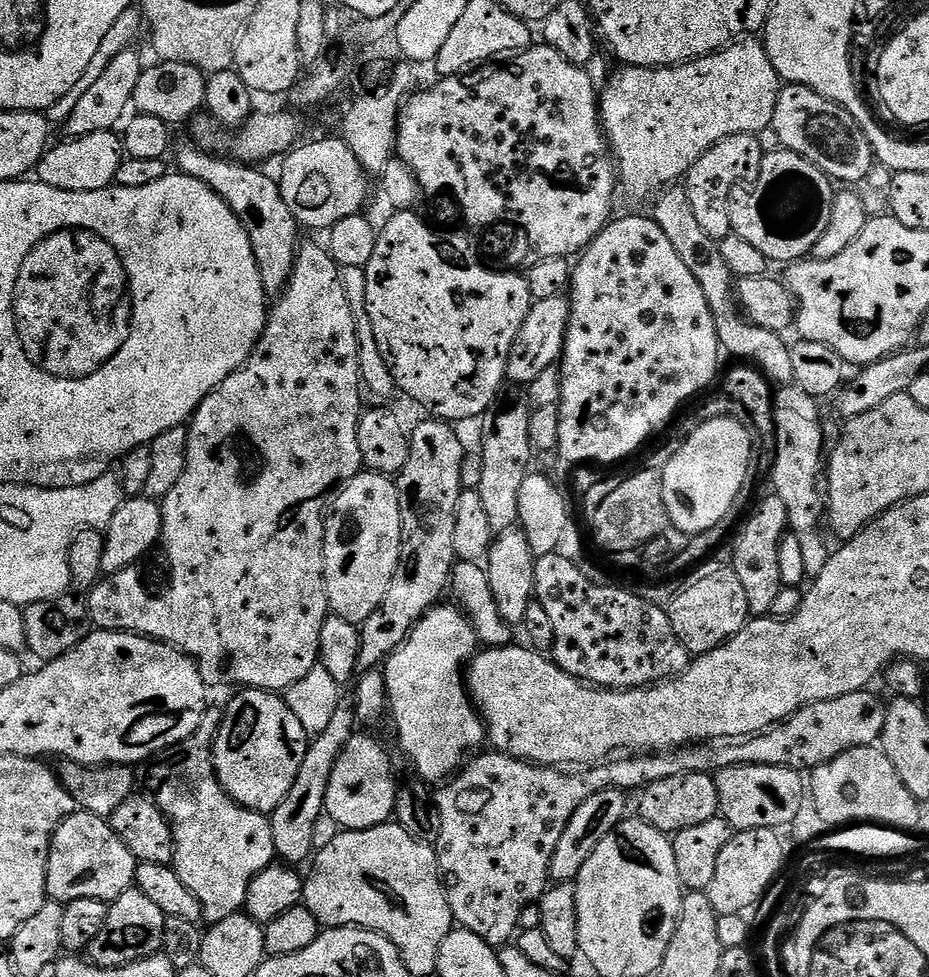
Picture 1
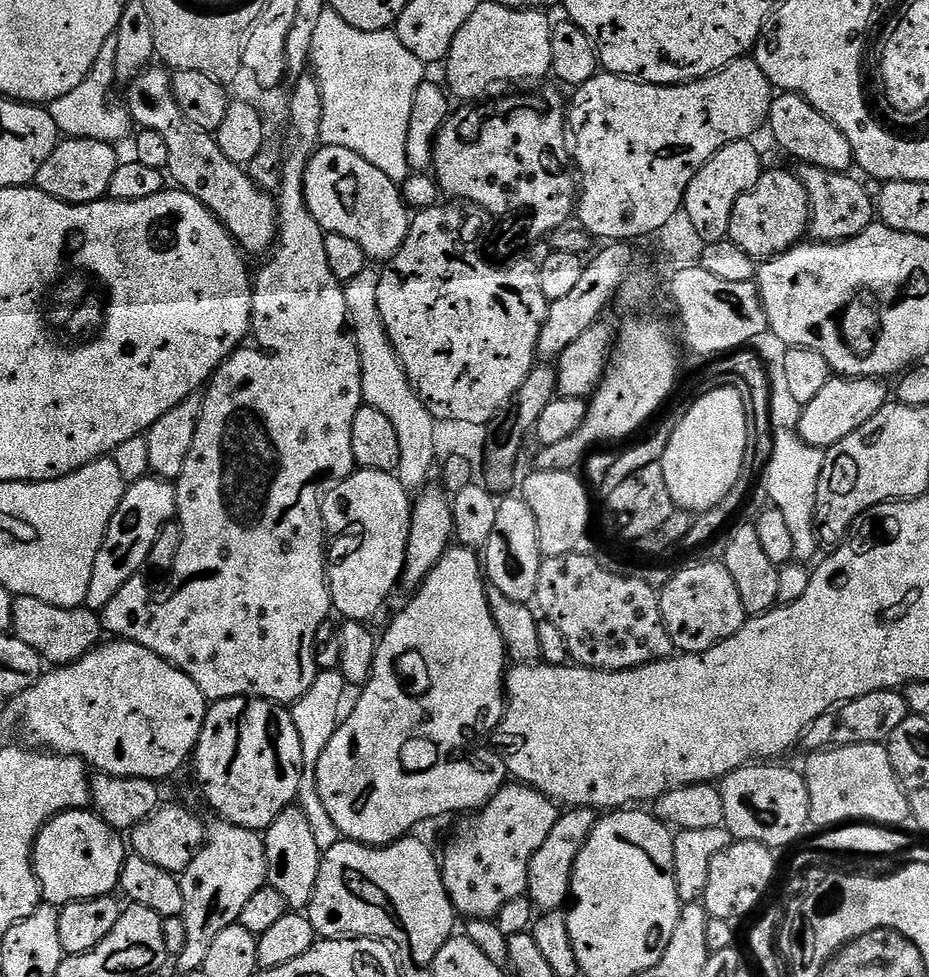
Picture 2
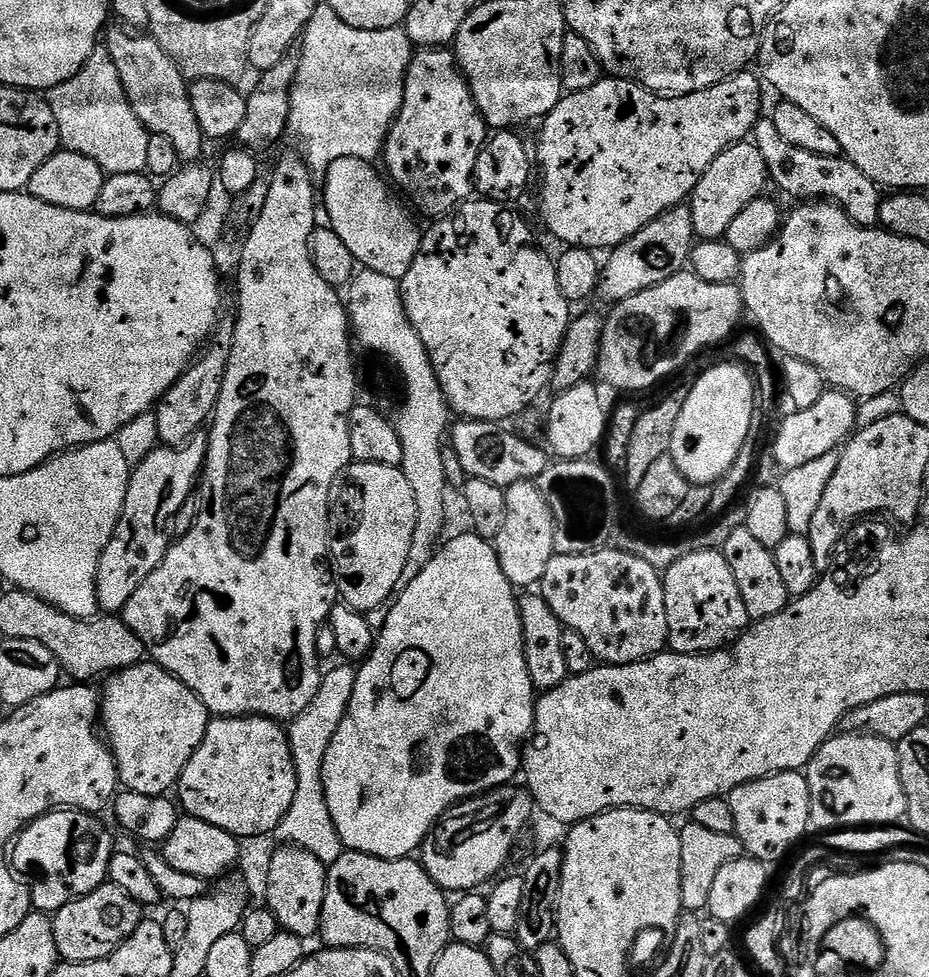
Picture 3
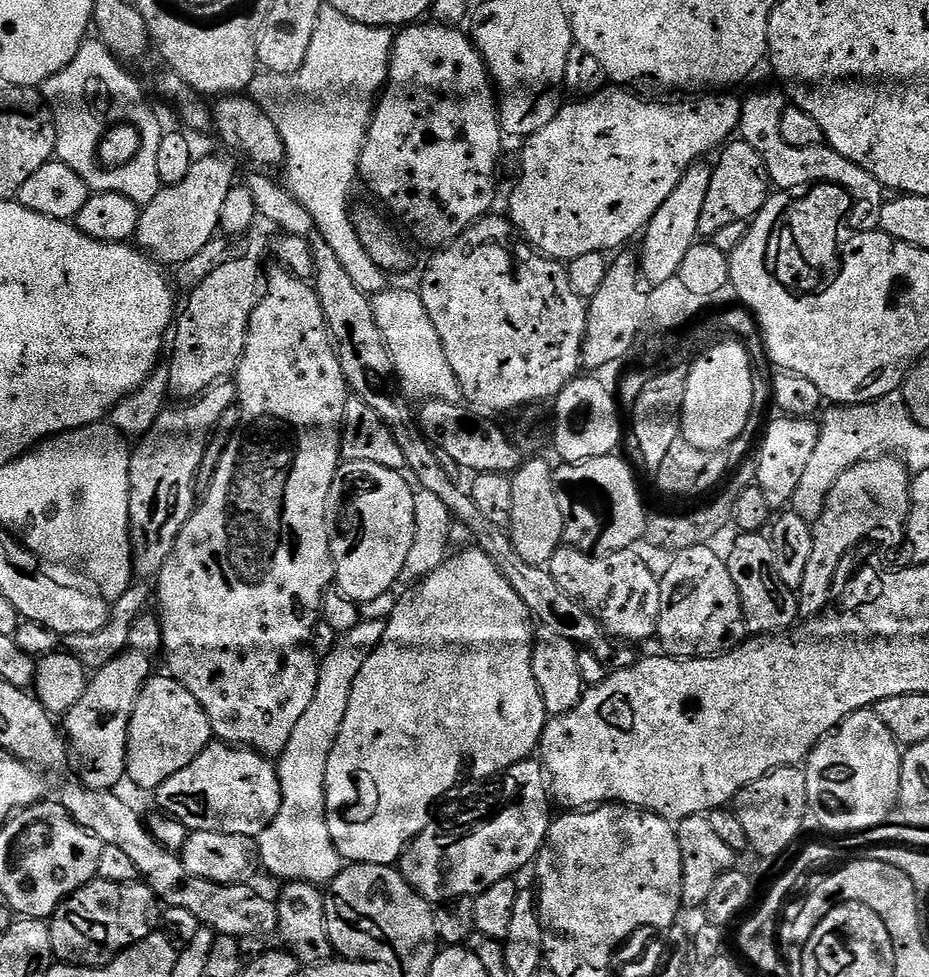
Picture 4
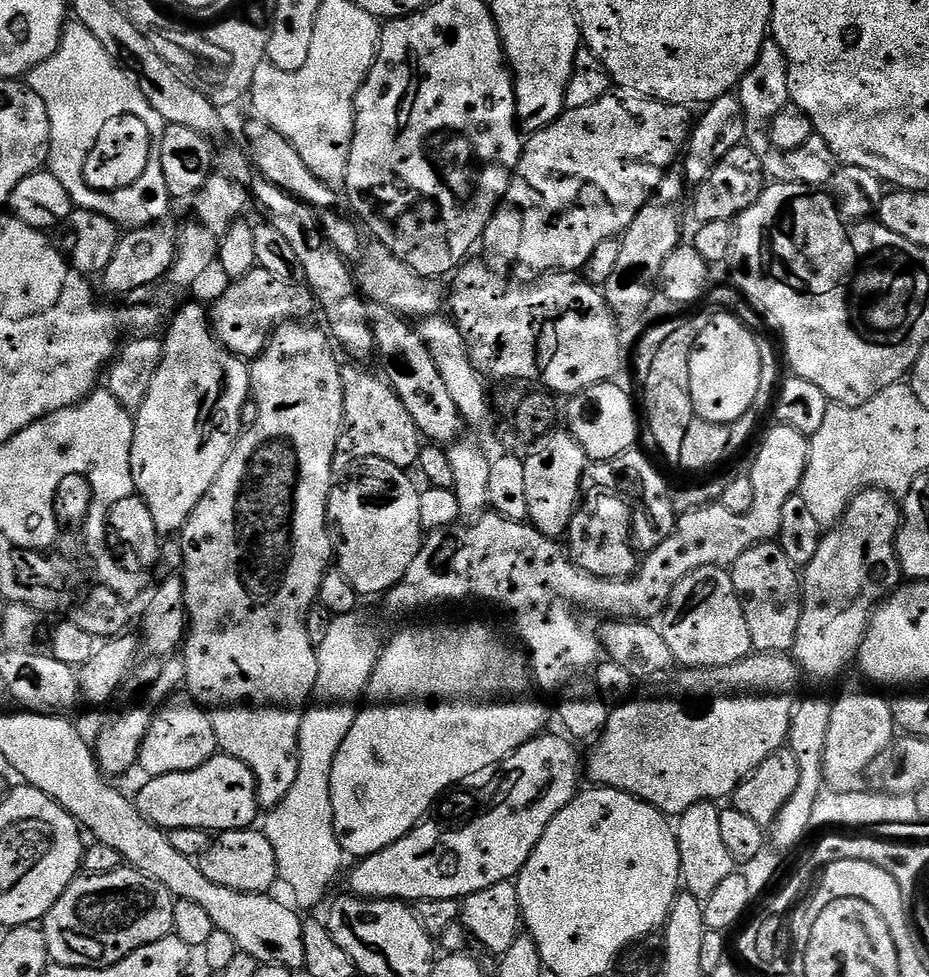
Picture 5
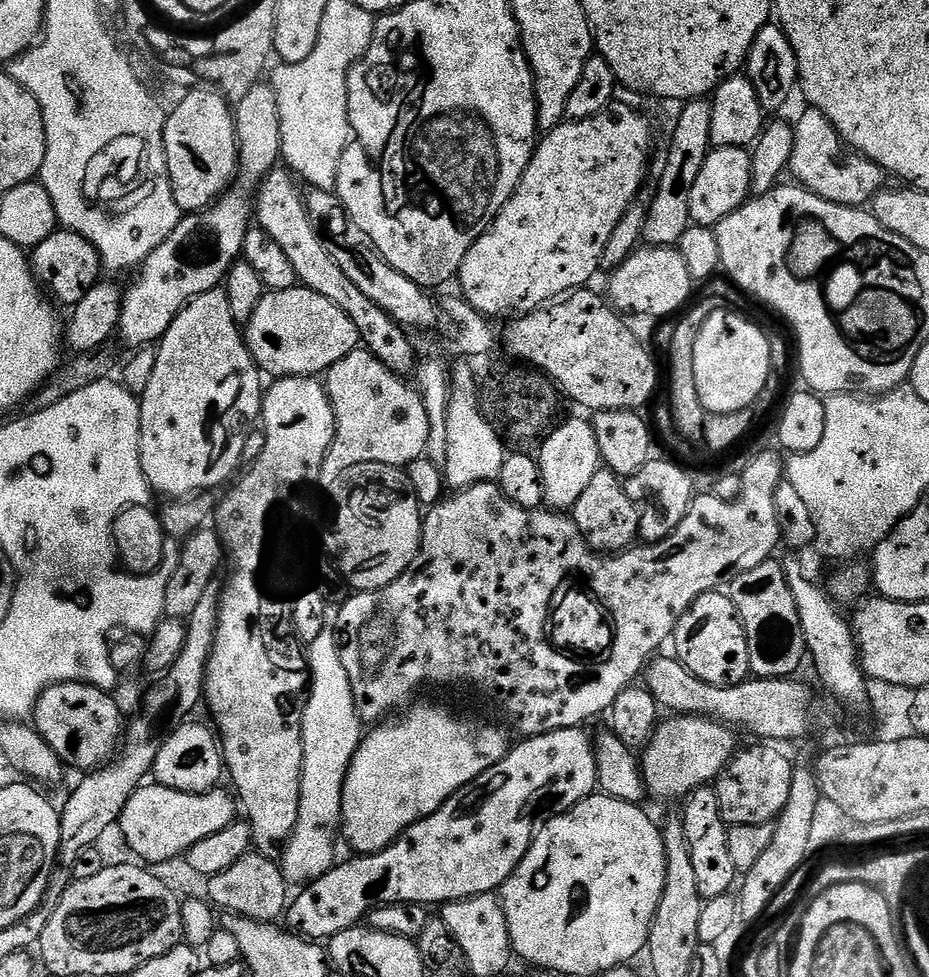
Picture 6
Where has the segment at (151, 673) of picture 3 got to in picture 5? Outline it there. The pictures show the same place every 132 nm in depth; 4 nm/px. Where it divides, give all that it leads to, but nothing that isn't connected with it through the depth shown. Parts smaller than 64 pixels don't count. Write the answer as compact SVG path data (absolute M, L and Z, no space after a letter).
M169 702L152 717L152 725L142 746L138 761L139 771L145 772L145 777L172 775L175 772L194 772L207 760L217 755L218 745L214 726L210 726L208 713L195 702L175 704Z

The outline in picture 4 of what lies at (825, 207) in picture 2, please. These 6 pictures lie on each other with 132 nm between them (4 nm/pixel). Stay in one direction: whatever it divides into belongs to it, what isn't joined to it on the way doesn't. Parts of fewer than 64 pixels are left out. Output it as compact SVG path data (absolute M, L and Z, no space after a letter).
M775 91L752 92L748 97L743 97L738 129L739 139L754 146L754 150L758 150L758 158L762 158L762 162L766 162L769 181L780 190L805 189L814 184L830 184L844 188L851 200L851 215L857 216L864 223L861 225L872 230L879 229L880 205L886 196L882 185L870 173L862 170L862 166L850 162L850 158L842 158L842 154L838 154L832 148L827 146L795 148L786 143L780 129L782 114L786 107L786 97L783 91Z

